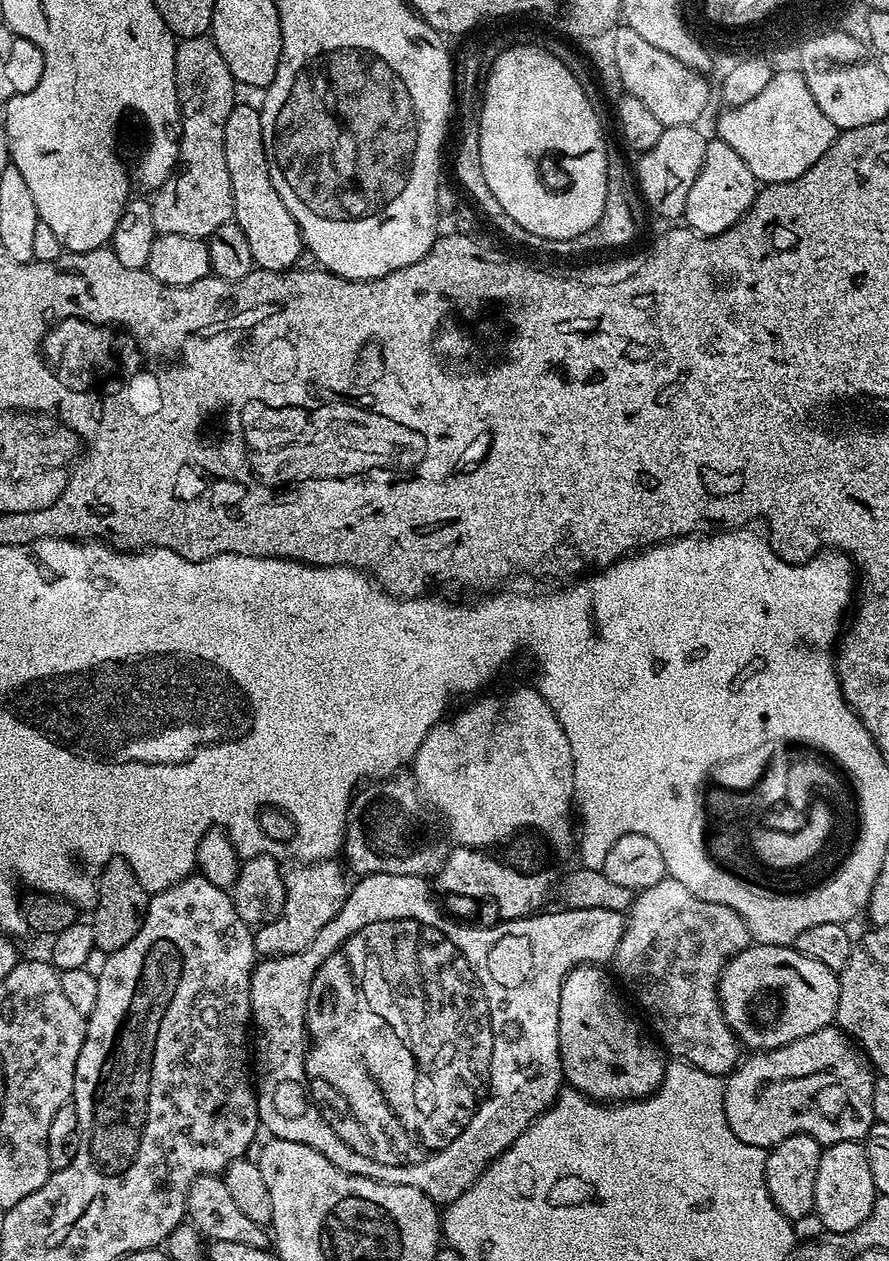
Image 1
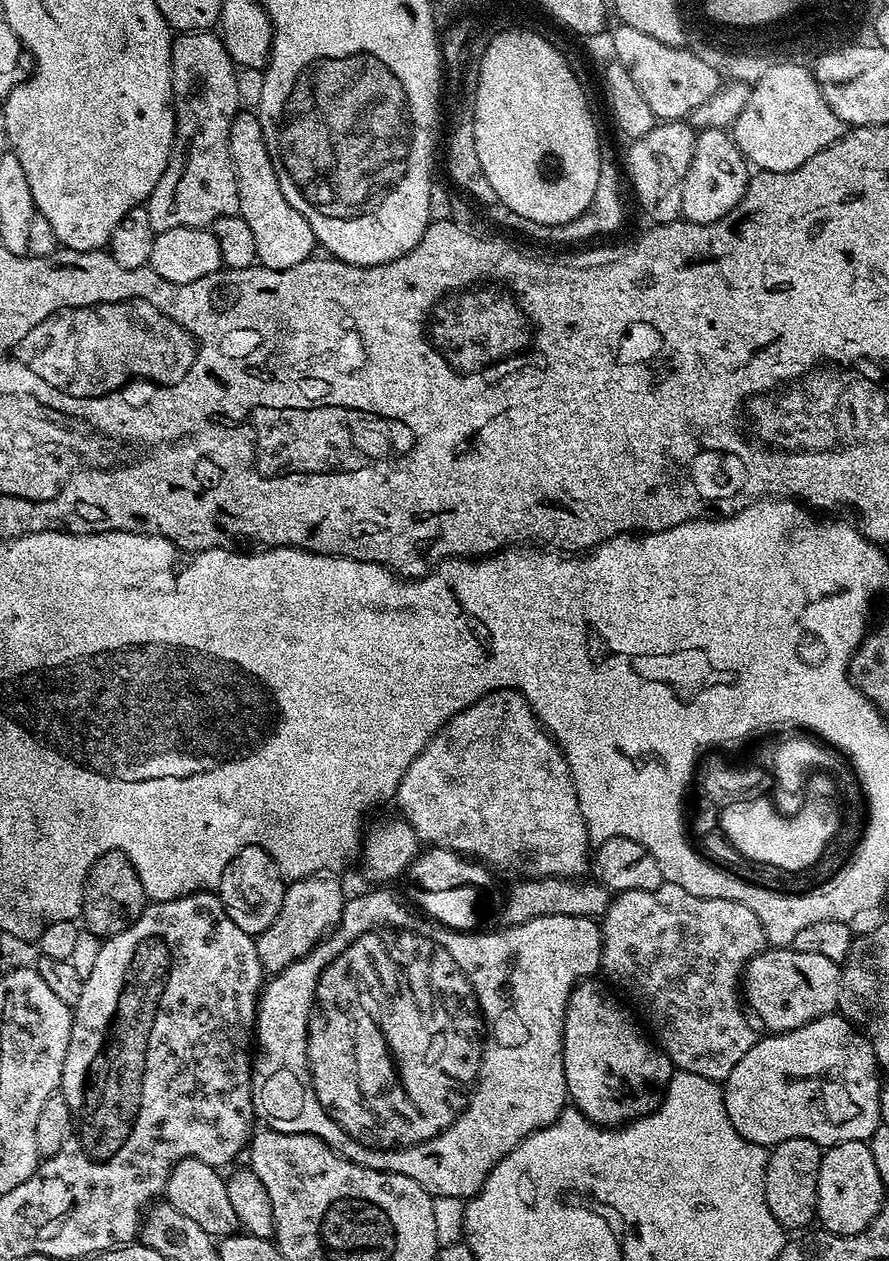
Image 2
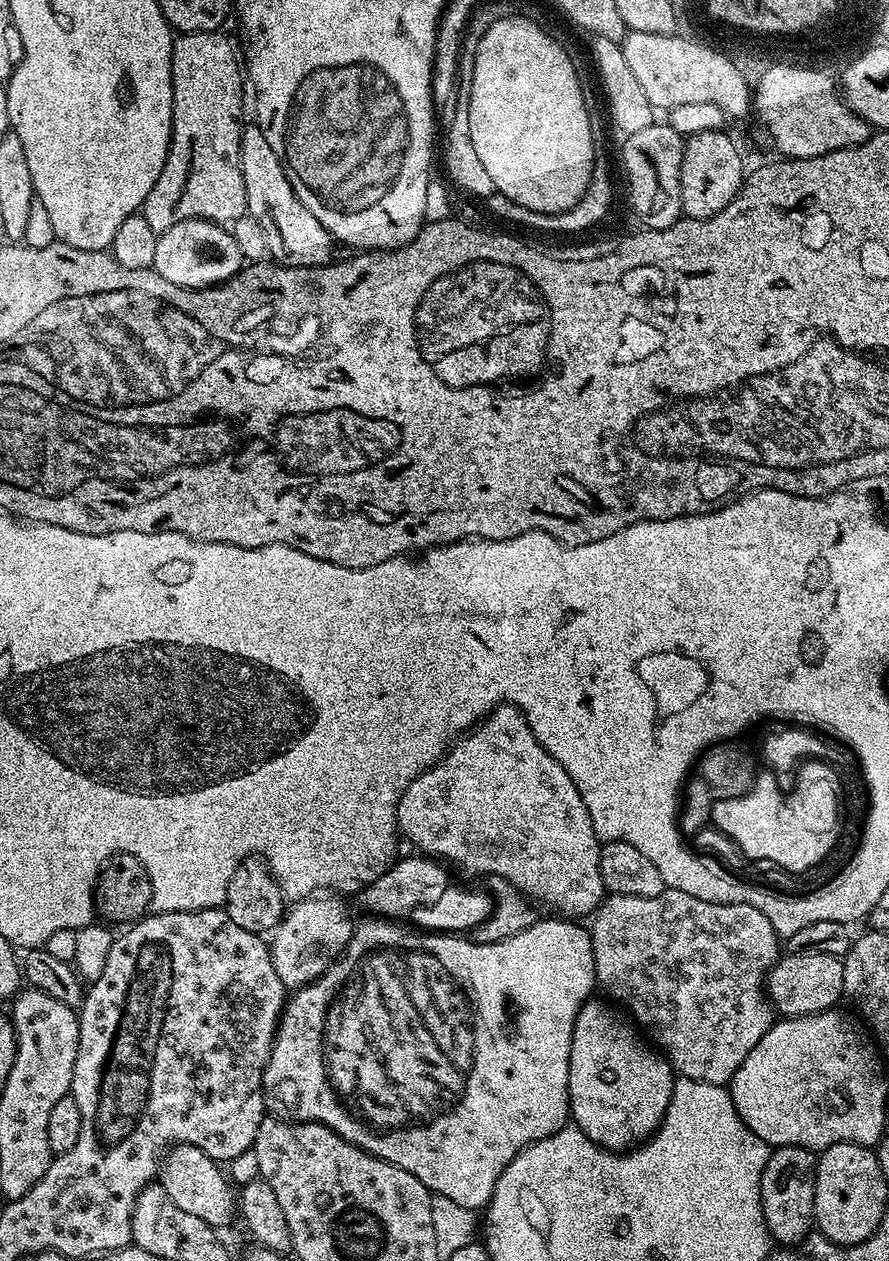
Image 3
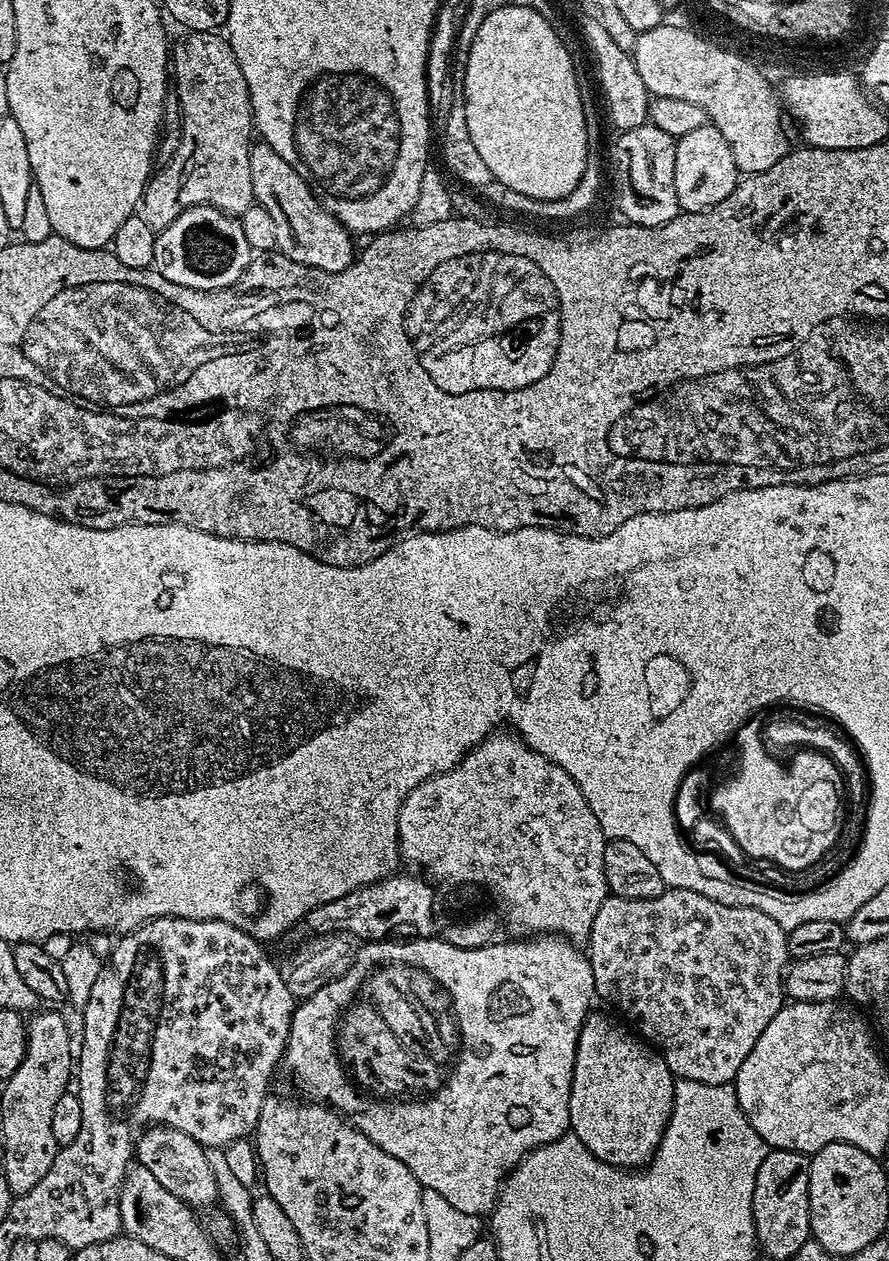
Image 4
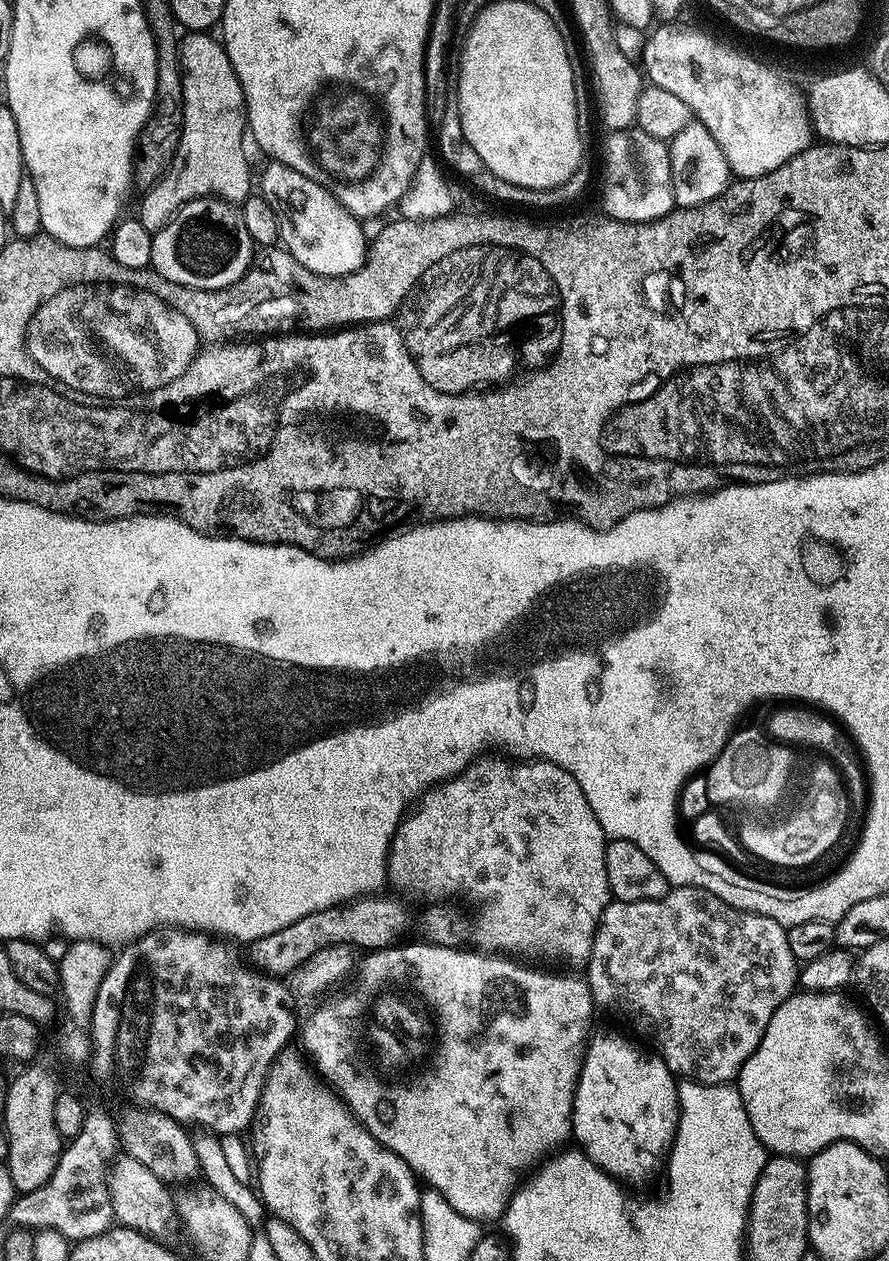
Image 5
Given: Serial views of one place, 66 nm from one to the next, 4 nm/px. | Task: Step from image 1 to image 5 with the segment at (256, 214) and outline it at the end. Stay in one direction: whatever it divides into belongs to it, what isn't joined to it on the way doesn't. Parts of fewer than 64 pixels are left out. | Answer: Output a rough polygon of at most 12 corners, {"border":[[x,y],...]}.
{"border":[[268,162],[265,193],[292,207],[292,256],[319,276],[365,265],[357,213],[311,175]]}

